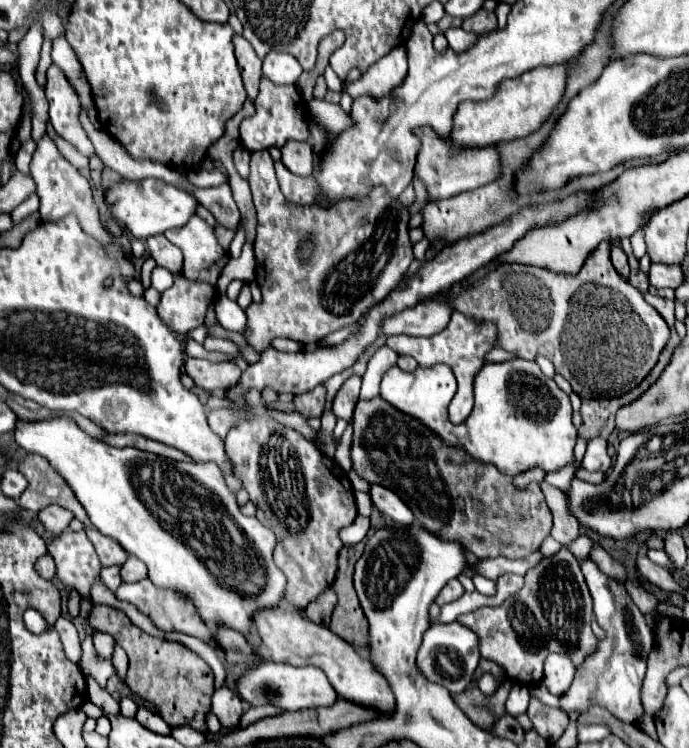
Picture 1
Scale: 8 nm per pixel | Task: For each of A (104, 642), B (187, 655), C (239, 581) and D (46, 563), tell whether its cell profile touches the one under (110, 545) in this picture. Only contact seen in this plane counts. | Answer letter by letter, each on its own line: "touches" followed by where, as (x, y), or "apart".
A: apart
B: apart
C: touches (111, 537)
D: apart

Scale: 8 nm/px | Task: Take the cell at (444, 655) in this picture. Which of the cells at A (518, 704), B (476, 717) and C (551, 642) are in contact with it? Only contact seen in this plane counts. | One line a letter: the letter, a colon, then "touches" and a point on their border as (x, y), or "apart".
A: apart
B: touches (463, 689)
C: touches (478, 641)

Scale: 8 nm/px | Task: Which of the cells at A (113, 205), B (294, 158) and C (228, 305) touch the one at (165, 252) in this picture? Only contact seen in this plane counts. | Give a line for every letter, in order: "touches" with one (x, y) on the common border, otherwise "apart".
A: touches (153, 235)
B: apart
C: apart

